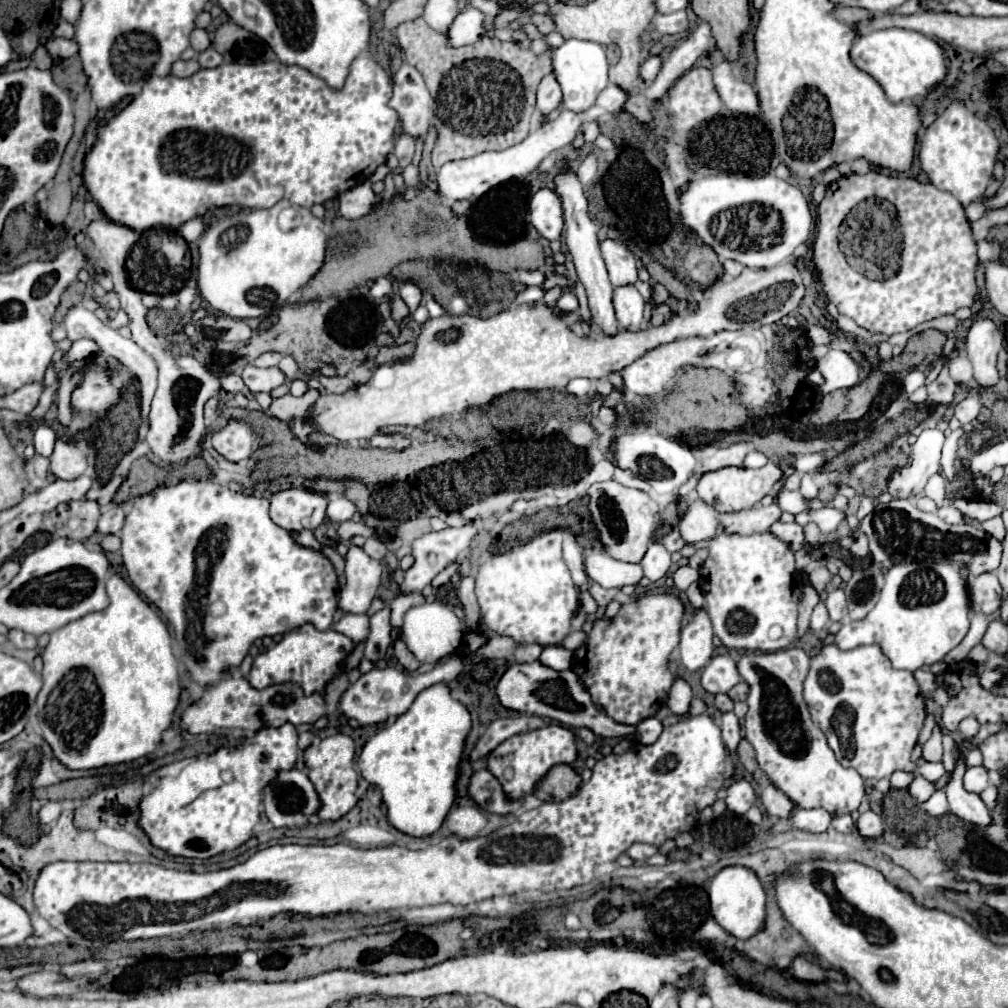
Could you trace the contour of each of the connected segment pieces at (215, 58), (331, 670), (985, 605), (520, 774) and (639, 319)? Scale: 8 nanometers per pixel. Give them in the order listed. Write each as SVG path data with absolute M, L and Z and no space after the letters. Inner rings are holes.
M208 47L206 51L202 51L200 55L198 55L198 63L200 63L200 67L218 67L218 65L222 65L222 55L216 51L216 49L212 49L212 47Z
M304 625L302 629L286 633L280 643L270 647L266 653L258 655L254 659L248 681L254 689L264 689L268 685L278 683L294 682L304 689L306 695L310 695L314 691L324 691L326 683L340 671L346 655L352 649L354 649L354 643L346 635L342 635L334 629L318 631L314 625Z
M982 573L972 579L970 599L972 599L974 611L986 613L986 615L998 611L1000 601L1002 601L1002 587L998 583L996 573Z
M548 725L542 729L512 735L504 743L500 743L488 755L488 769L500 781L506 797L510 801L518 801L518 799L534 793L536 785L546 777L546 773L554 765L558 765L558 763L572 765L576 761L576 757L578 757L578 749L576 749L574 731L568 727L562 727L562 725Z
M634 285L614 289L614 307L620 329L640 331L644 327L644 299Z

